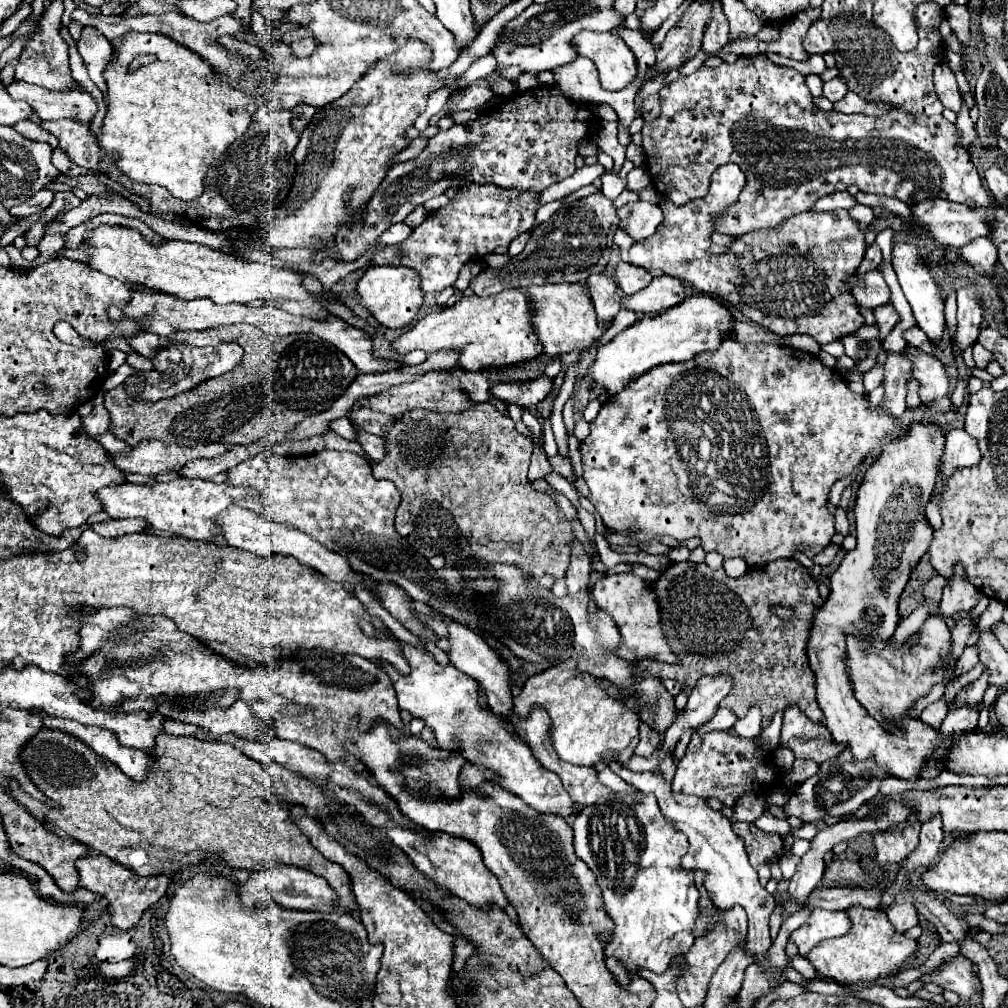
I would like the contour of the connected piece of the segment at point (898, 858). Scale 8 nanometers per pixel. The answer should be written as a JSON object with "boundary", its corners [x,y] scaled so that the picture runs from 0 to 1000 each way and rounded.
{"boundary":[[[905,814],[899,820],[887,820],[875,826],[867,826],[865,832],[869,838],[871,858],[879,864],[889,864],[893,856],[909,842],[911,826],[913,826],[911,814]]]}

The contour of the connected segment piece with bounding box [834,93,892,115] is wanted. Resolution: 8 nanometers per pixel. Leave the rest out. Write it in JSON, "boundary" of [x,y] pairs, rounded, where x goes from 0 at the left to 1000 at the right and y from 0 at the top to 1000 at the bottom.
{"boundary":[[[841,92],[835,100],[827,102],[829,110],[837,110],[837,112],[861,112],[861,114],[869,114],[869,112],[881,112],[885,108],[885,104],[861,104],[861,100],[853,98],[849,92]]]}

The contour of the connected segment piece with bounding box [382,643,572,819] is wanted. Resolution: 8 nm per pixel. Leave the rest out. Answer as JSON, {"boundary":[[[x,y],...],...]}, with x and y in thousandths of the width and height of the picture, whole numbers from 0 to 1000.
{"boundary":[[[403,638],[399,642],[409,662],[407,670],[395,670],[393,664],[389,664],[385,658],[379,658],[381,666],[389,674],[389,682],[395,689],[397,703],[403,703],[411,711],[421,713],[423,719],[433,725],[433,733],[438,743],[448,745],[452,741],[450,733],[456,733],[460,751],[464,755],[478,757],[484,763],[496,767],[496,781],[504,783],[520,797],[528,799],[532,805],[552,807],[563,813],[567,809],[567,793],[558,781],[558,775],[544,763],[540,763],[536,755],[532,755],[532,751],[520,735],[502,725],[502,715],[498,711],[490,709],[486,703],[474,701],[474,678],[468,672],[456,668],[452,662],[438,662],[431,654],[431,650],[423,646],[417,646]]]}

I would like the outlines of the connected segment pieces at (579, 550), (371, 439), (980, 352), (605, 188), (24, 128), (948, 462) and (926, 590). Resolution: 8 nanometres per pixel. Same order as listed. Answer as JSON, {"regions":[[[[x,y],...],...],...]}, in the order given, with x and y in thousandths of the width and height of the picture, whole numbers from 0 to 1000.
{"regions":[[[[567,533],[565,545],[567,545],[567,559],[565,559],[563,568],[562,568],[562,578],[563,578],[563,586],[571,588],[571,586],[575,586],[583,580],[585,557],[581,553],[581,547],[579,547],[577,539],[571,533]]],[[[357,430],[353,432],[353,438],[361,443],[361,447],[371,455],[371,457],[379,457],[385,449],[385,443],[383,443],[383,438],[375,432],[367,432],[367,430]]],[[[970,340],[966,342],[966,358],[968,358],[968,364],[970,366],[978,366],[984,356],[986,356],[984,350],[978,348],[976,344],[972,344]]],[[[603,170],[601,174],[597,174],[597,191],[603,197],[611,197],[619,189],[619,182],[621,178],[615,178],[609,170]]],[[[18,120],[18,122],[14,122],[12,124],[20,134],[24,134],[24,136],[28,136],[28,138],[32,138],[32,140],[44,140],[44,142],[48,142],[48,144],[52,144],[52,148],[56,148],[58,146],[58,138],[52,134],[52,132],[48,132],[48,130],[44,130],[38,122],[34,122],[34,120]]],[[[956,426],[938,430],[938,445],[933,455],[933,469],[942,473],[948,465],[964,463],[972,459],[972,447],[966,434],[960,434]]],[[[929,570],[929,572],[925,572],[925,574],[921,574],[921,576],[919,576],[919,580],[915,582],[915,590],[917,590],[919,594],[933,596],[937,580],[938,580],[938,574],[937,574],[935,570]]]]}

